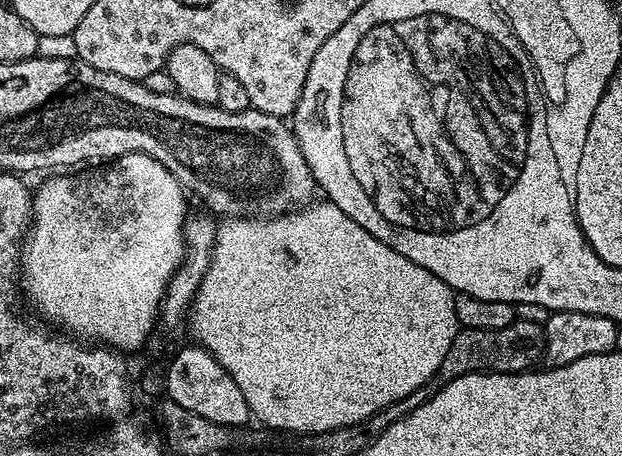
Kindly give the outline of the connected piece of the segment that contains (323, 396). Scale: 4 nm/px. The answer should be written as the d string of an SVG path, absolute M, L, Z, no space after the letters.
M322 202L322 204L317 203L310 203L300 210L286 212L272 218L229 218L224 222L218 223L217 237L213 243L213 253L209 259L207 270L201 279L199 290L193 295L193 306L187 317L187 328L193 331L193 336L197 339L194 341L200 347L208 350L220 362L223 370L227 370L227 374L231 374L231 378L235 378L235 386L239 386L239 390L249 407L252 419L254 421L262 420L269 428L278 428L281 432L297 432L296 434L329 432L338 430L339 427L355 426L356 423L363 422L364 419L370 418L371 415L383 410L384 407L391 406L392 403L399 402L400 399L406 398L409 394L414 393L415 390L423 386L440 369L443 358L446 357L447 350L450 349L451 342L454 341L459 329L457 319L455 318L455 293L452 288L447 286L447 282L435 278L435 274L431 274L431 270L427 270L423 266L411 262L411 258L403 258L403 254L399 254L395 250L391 250L391 246L379 242L379 238L367 234L367 230L363 230L363 226L359 226L359 222L347 218L347 214L343 214L343 210L339 210L339 206L328 202Z

